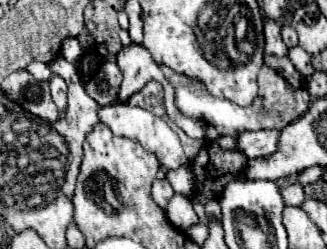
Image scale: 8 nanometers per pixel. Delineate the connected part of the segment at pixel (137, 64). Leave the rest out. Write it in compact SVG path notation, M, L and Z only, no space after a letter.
M130 43L128 47L122 47L116 55L117 64L122 72L123 80L120 93L118 93L118 103L124 103L140 91L148 81L160 81L164 85L164 93L168 99L174 101L174 91L170 89L172 85L160 71L160 65L154 61L152 53L144 49L144 45Z

